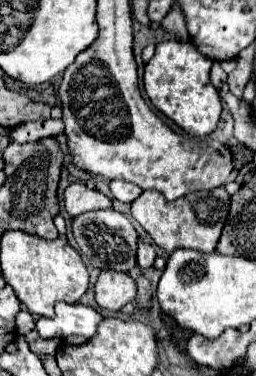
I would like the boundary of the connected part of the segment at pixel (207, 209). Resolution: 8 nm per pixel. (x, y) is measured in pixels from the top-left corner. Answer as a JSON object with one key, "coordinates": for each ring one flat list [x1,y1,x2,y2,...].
{"coordinates":[[217,187,213,191,189,193,175,201,167,201,159,191,151,189,143,191,131,203,131,215,135,217,135,221,151,235,153,243,165,253,173,253,179,247,213,253,219,243,227,213,229,213,229,195,225,187]]}

